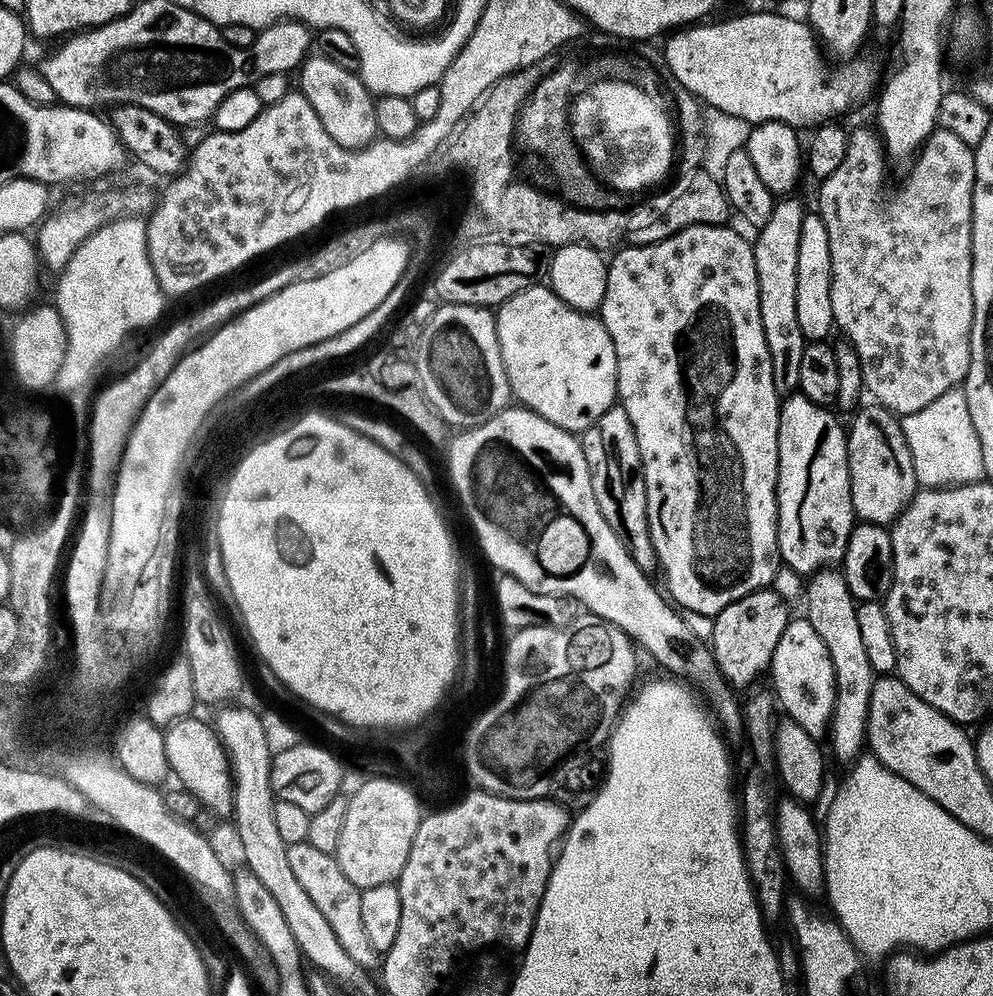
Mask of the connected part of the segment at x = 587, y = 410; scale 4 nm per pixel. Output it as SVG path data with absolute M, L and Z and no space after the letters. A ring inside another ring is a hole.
M532 283L529 288L514 294L505 304L495 309L502 362L512 387L512 395L523 407L554 422L554 426L562 430L583 434L617 403L614 342L610 342L610 334L599 315L571 308L562 302L562 298L558 298L558 294L552 292L551 287L541 284Z

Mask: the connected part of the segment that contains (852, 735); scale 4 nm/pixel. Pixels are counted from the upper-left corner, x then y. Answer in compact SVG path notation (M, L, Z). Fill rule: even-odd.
M834 568L820 569L807 579L804 586L805 617L826 645L835 674L835 706L829 724L828 739L832 752L844 763L851 765L861 755L866 744L870 690L874 673L862 643L856 606L858 601L850 594L844 575Z

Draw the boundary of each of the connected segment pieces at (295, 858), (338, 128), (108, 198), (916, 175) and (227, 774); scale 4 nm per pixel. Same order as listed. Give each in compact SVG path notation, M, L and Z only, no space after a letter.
M307 840L297 844L288 845L286 859L290 861L290 871L294 878L298 878L298 883L302 890L314 901L314 906L318 906L319 912L326 917L326 922L330 922L338 942L342 942L342 950L354 958L364 968L375 969L378 964L378 954L374 946L370 946L370 938L366 938L366 926L362 922L362 891L350 878L346 878L342 866L338 866L335 855L326 850L317 850L315 846L310 846Z
M312 54L300 65L299 76L299 91L303 92L310 106L318 110L318 118L322 126L326 126L326 134L330 134L338 146L364 148L377 139L380 127L376 117L376 100L357 73L342 70L342 66L330 62L330 58Z
M136 184L133 188L122 188L110 192L88 192L85 196L72 196L57 212L49 211L39 221L40 233L35 233L34 243L39 259L53 274L64 271L70 258L104 224L111 224L121 218L140 218L151 213L154 207L154 195L148 188Z
M871 127L852 128L846 158L838 165L838 170L830 174L819 185L820 208L818 214L822 222L826 222L826 235L830 238L830 266L832 267L832 285L830 286L830 306L834 306L834 325L839 335L849 340L860 359L862 378L867 395L880 407L896 413L903 418L922 410L922 406L930 406L934 398L942 398L952 388L963 385L966 374L970 370L970 334L972 333L972 319L974 318L974 294L972 293L972 215L974 214L974 148L962 142L961 138L952 134L950 130L937 127L936 131L928 135L928 140L916 153L907 169L908 177L900 184L896 197L887 204L880 200L884 196L884 145L877 133Z
M192 719L175 720L173 724L169 724L163 729L166 758L171 775L177 776L181 780L179 783L188 789L205 809L209 808L210 811L227 817L232 810L232 774L228 767L228 753L221 747L220 739L211 723L203 724L200 720Z

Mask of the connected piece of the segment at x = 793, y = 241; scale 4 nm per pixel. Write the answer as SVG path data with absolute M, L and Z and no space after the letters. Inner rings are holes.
M788 194L777 199L774 214L770 214L766 226L755 233L752 244L754 270L758 274L758 310L762 314L762 334L766 334L766 350L770 350L770 374L774 374L774 390L777 396L791 396L799 389L798 378L802 375L802 350L806 343L802 326L798 326L798 237L802 234L802 222L806 209Z

